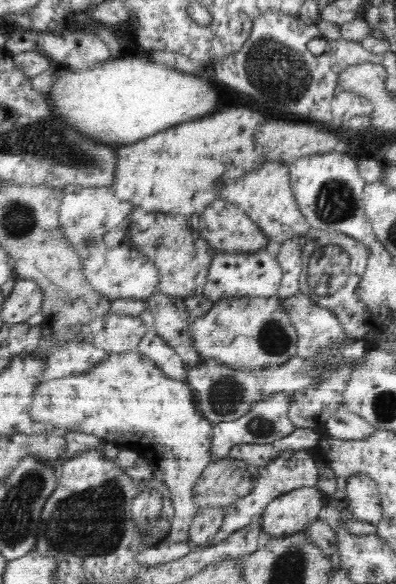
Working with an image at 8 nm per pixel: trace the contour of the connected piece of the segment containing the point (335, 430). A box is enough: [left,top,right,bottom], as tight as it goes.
[322,403,377,440]

